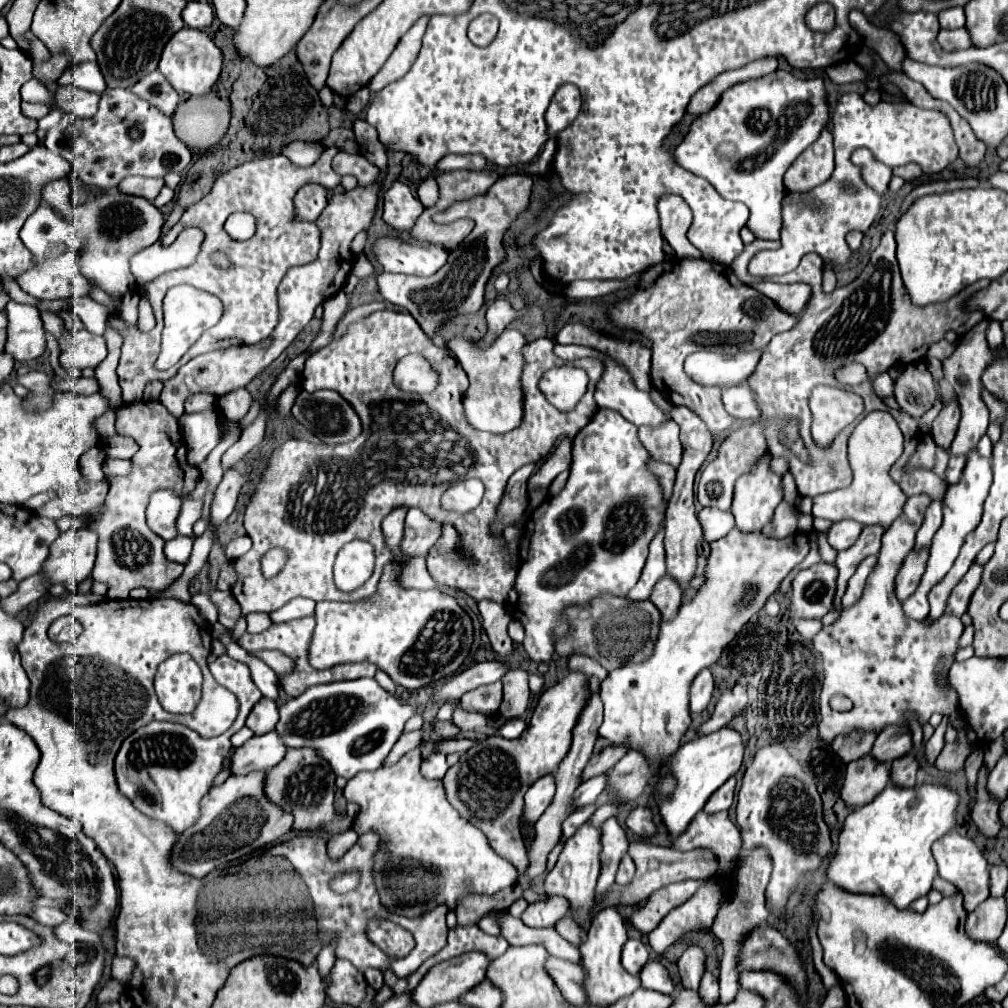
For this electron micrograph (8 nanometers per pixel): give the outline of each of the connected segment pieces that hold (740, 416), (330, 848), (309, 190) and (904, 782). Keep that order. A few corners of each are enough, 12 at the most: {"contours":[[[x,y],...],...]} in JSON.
{"contours":[[[747,386],[723,390],[723,406],[737,420],[755,420],[759,410]],[[353,830],[327,840],[331,860],[341,856],[357,842]],[[303,186],[295,196],[297,220],[315,222],[327,190]],[[907,754],[891,762],[891,784],[915,786],[919,764]]]}

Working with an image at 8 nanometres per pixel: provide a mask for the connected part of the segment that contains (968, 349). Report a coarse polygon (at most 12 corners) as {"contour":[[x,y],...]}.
{"contour":[[983,320],[943,360],[961,422],[951,454],[969,454],[989,426],[981,374],[991,364]]}

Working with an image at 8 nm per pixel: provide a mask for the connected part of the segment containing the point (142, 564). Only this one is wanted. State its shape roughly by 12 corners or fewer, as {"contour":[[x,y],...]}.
{"contour":[[161,402],[117,408],[139,450],[115,476],[91,578],[113,600],[165,590],[183,566],[145,522],[149,494],[185,498],[201,472]]}

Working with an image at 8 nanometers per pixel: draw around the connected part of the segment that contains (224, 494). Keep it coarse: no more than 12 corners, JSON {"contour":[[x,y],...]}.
{"contour":[[227,470],[215,490],[211,520],[221,524],[233,512],[247,478]]}

